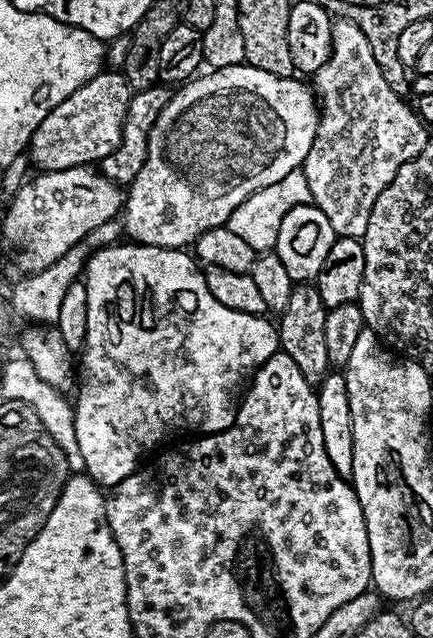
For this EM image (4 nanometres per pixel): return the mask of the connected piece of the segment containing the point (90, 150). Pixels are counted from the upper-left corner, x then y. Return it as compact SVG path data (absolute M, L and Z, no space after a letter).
M101 70L89 84L74 90L66 102L58 102L58 106L42 118L42 126L32 135L31 163L40 172L99 165L100 160L109 156L124 140L126 110L133 91L123 71Z

